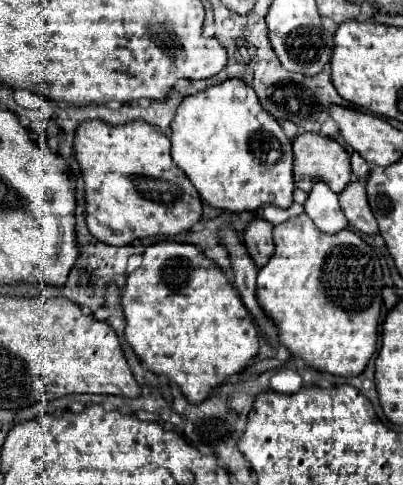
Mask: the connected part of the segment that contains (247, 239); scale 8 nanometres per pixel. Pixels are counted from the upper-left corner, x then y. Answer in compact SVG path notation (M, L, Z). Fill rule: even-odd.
M254 218L248 228L244 230L244 244L250 252L250 256L254 258L256 266L260 268L262 264L266 264L268 256L274 252L274 242L272 242L272 224L262 220L262 218Z

